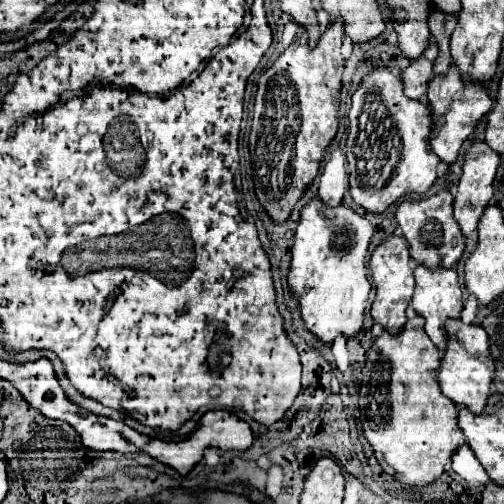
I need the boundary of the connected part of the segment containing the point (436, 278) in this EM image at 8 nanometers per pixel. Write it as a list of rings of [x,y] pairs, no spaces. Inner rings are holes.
[[[418,265],[414,269],[414,295],[412,295],[412,309],[416,315],[426,319],[426,333],[432,339],[432,343],[440,349],[440,353],[446,351],[446,319],[460,319],[462,311],[462,291],[458,283],[458,275],[454,269],[424,269],[424,265]]]

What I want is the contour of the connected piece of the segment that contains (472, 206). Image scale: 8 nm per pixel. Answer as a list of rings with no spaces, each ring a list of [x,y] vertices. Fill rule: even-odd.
[[[482,141],[480,143],[472,143],[468,153],[466,153],[466,159],[464,159],[464,173],[460,177],[460,183],[458,183],[458,193],[454,197],[454,219],[458,221],[460,229],[462,229],[462,235],[470,241],[478,241],[478,231],[476,231],[476,225],[484,213],[484,209],[490,205],[490,199],[494,195],[494,187],[492,187],[492,181],[494,181],[494,175],[496,175],[496,169],[500,165],[500,155],[498,153],[492,153],[492,149],[488,149],[488,145],[484,145]]]

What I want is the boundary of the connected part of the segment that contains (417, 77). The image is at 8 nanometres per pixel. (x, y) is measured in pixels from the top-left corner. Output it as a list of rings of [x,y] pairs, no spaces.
[[[432,41],[430,47],[426,49],[426,53],[420,59],[412,61],[410,67],[402,73],[406,97],[410,97],[410,99],[424,97],[424,93],[428,91],[428,81],[432,79],[432,65],[434,65],[436,55],[438,55],[438,49],[436,49],[436,43]]]

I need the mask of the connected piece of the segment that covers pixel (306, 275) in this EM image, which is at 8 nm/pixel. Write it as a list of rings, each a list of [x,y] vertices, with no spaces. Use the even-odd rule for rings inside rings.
[[[306,205],[302,209],[294,235],[288,287],[290,293],[298,297],[302,329],[314,333],[322,343],[334,343],[338,335],[354,339],[362,331],[366,299],[372,289],[366,263],[372,233],[374,227],[344,205],[334,209]],[[322,213],[334,213],[340,223],[334,223],[334,219],[328,219]]]

